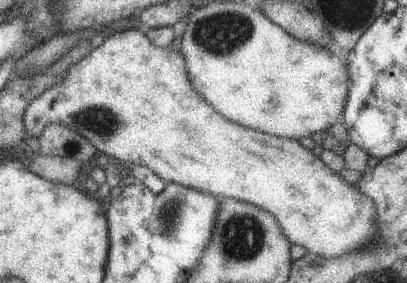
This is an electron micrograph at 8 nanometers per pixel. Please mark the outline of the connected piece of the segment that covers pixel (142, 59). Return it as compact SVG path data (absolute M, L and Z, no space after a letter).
M131 28L129 30L123 30L121 32L108 31L107 38L97 46L91 48L88 55L84 55L80 62L74 63L68 67L67 73L64 73L54 85L46 87L44 91L38 93L34 99L28 101L26 109L22 115L22 125L24 128L25 137L37 138L46 125L50 123L60 123L72 131L76 131L80 137L84 137L99 154L103 154L110 157L116 157L120 161L128 161L133 165L146 166L150 171L153 171L160 179L164 179L168 183L178 183L178 185L184 185L184 187L190 187L190 189L196 189L196 191L206 191L210 195L221 198L232 197L232 199L238 199L238 201L246 201L252 205L256 205L258 209L270 213L282 235L288 239L288 243L292 245L298 245L305 249L307 253L314 253L318 257L324 257L324 259L332 259L332 257L340 257L340 255L346 255L346 253L352 253L352 251L360 251L368 245L368 241L375 241L378 239L378 220L376 211L374 211L374 203L358 193L358 189L352 184L348 184L337 172L330 171L325 163L319 157L316 157L311 150L306 150L297 140L286 139L277 136L271 136L267 133L260 133L260 131L252 131L252 129L246 129L246 127L236 127L236 123L224 119L222 115L218 115L194 89L192 89L192 83L188 79L188 73L184 69L184 59L182 59L182 53L178 49L170 49L168 47L154 47L143 30L143 28Z

